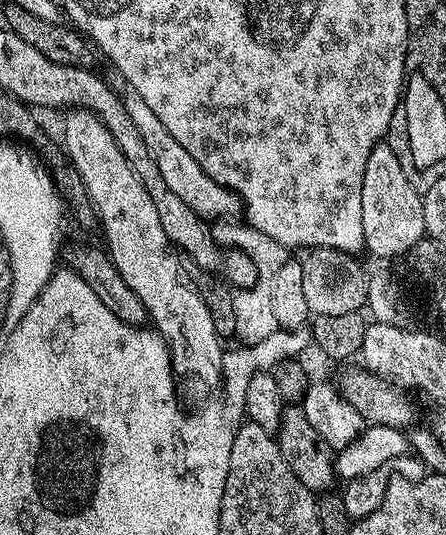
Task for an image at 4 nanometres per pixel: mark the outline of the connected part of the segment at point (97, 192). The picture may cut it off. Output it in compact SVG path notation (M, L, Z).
M71 109L66 112L67 120L63 123L63 143L67 146L67 153L75 162L75 169L87 189L86 198L90 199L147 199L149 193L145 185L140 181L139 175L129 165L129 161L121 153L117 141L109 133L109 129L94 111Z

